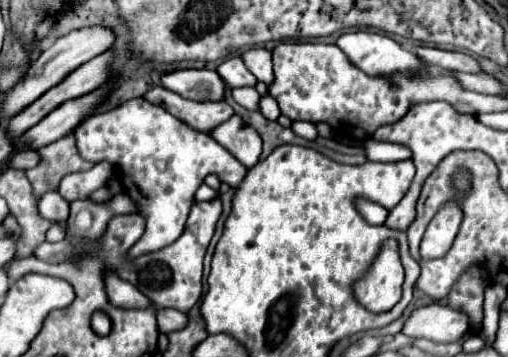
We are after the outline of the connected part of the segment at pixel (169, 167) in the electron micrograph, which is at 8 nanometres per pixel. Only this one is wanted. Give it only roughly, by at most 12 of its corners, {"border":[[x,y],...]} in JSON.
{"border":[[146,99],[84,121],[84,159],[118,167],[146,233],[134,257],[182,235],[206,175],[248,171]]}

